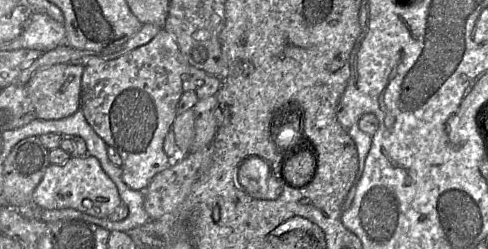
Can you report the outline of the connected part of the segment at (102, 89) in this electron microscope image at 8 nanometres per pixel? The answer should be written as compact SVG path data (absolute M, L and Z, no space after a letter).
M164 29L147 44L116 59L95 57L84 66L80 110L96 134L121 156L125 184L144 192L155 175L174 163L164 152L163 142L177 116L183 75L192 66Z

